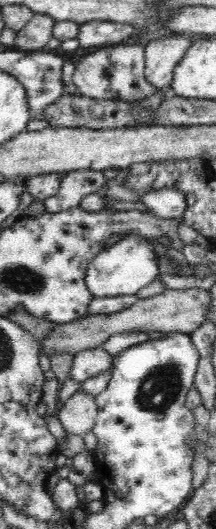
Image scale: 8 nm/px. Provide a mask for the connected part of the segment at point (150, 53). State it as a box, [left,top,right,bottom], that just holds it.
[144,32,193,90]

